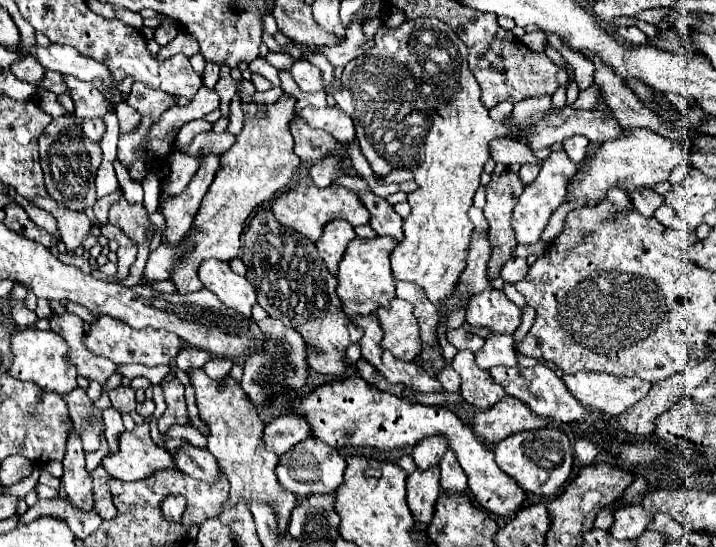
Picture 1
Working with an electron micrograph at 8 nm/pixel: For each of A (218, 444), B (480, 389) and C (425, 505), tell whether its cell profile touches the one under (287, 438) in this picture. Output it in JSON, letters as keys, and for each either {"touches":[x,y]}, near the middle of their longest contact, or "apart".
{"A":{"touches":[264,446]},"B":"apart","C":"apart"}

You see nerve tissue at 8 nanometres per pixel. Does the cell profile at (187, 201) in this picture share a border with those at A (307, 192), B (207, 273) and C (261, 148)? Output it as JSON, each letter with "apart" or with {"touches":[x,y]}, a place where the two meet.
{"A":"apart","B":"apart","C":{"touches":[207,191]}}

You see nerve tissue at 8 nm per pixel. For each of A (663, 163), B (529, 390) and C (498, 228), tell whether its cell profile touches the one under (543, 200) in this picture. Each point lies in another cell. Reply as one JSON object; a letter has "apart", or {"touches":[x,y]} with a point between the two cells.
{"A":{"touches":[570,180]},"B":"apart","C":{"touches":[511,215]}}

